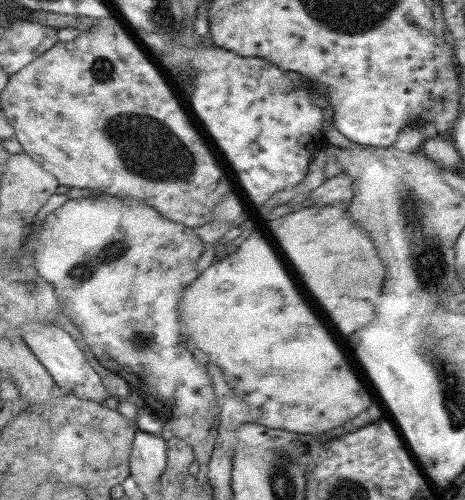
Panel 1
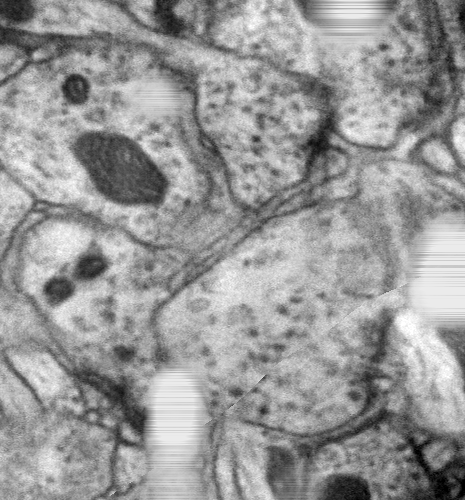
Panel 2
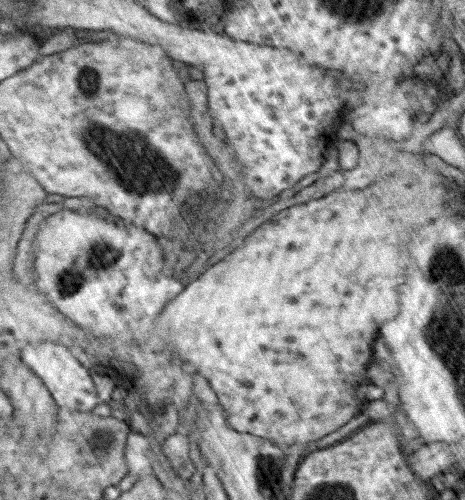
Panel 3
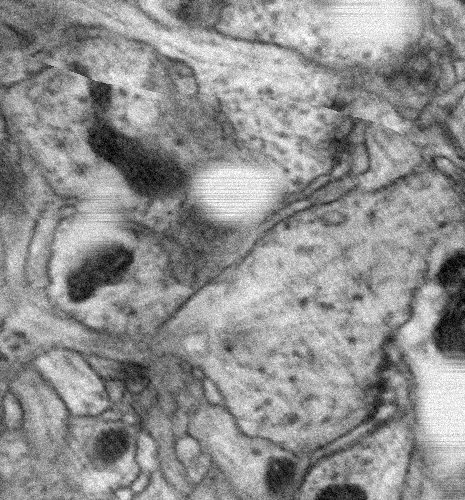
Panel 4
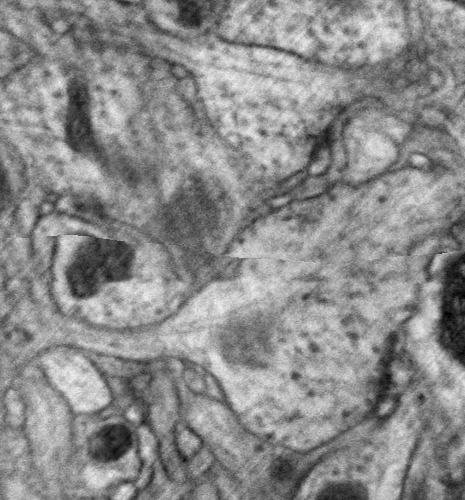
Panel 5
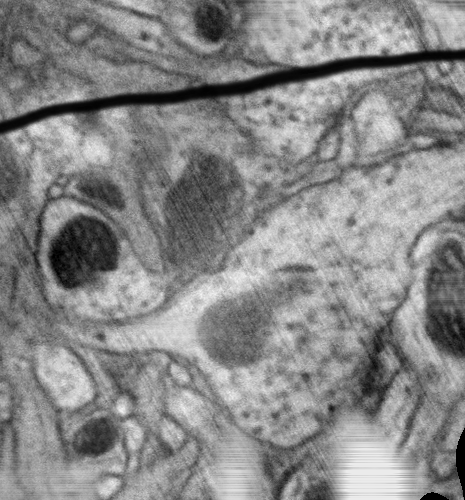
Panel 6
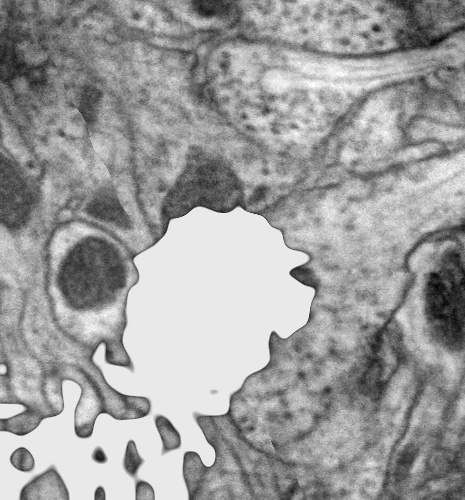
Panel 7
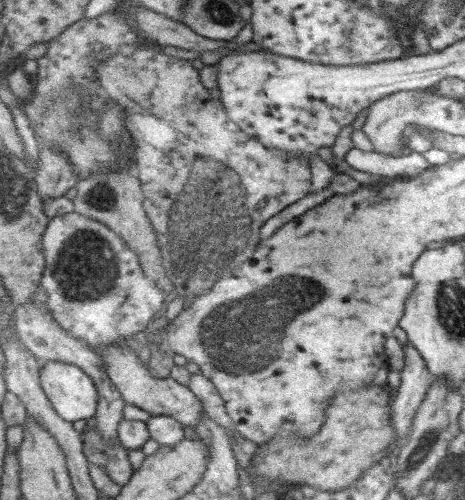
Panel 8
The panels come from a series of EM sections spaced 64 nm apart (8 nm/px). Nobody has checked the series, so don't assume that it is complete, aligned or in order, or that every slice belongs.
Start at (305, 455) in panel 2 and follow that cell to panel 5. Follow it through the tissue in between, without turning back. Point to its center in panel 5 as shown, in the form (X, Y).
(270, 468)

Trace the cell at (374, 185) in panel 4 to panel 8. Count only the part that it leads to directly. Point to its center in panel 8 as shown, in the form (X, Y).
(390, 119)

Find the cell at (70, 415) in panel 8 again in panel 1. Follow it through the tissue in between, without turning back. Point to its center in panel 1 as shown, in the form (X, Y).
(57, 350)

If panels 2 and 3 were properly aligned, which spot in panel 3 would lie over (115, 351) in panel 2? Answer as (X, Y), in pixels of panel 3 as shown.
(127, 343)

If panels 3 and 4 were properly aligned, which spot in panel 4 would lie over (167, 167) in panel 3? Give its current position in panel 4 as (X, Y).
(178, 170)

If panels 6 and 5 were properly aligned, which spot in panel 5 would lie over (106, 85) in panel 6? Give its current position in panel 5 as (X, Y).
(90, 71)

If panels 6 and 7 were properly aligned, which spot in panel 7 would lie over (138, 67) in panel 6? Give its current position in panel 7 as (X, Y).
(129, 45)

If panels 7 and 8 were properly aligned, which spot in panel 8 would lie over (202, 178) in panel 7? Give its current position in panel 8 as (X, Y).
(207, 186)

